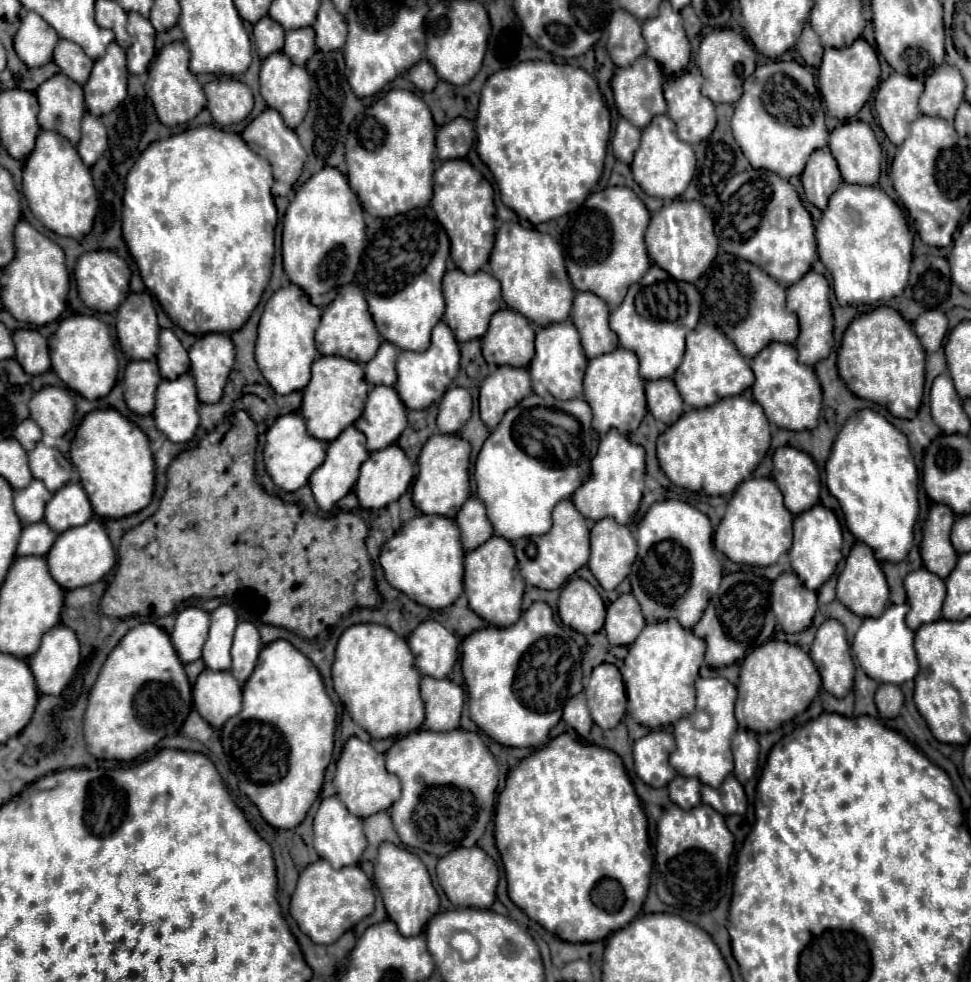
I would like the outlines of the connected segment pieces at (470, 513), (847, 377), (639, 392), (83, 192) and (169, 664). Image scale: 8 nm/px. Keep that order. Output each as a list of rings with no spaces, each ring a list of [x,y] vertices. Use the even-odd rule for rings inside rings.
[[[475,497],[465,501],[455,521],[461,529],[461,543],[465,551],[473,551],[475,547],[483,545],[489,537],[493,537],[493,525],[489,525],[485,505],[481,505],[481,501]]]
[[[879,307],[853,319],[839,347],[837,367],[841,379],[855,395],[887,407],[893,417],[917,417],[925,383],[925,349],[921,349],[911,323],[895,309]]]
[[[619,347],[611,353],[591,359],[585,371],[583,389],[585,401],[593,409],[593,429],[599,435],[605,435],[609,429],[617,429],[619,433],[625,435],[637,431],[639,423],[647,413],[647,405],[645,405],[645,379],[639,375],[635,353],[629,353],[627,349]]]
[[[41,131],[37,145],[23,169],[23,193],[29,201],[33,215],[53,233],[63,237],[85,237],[95,221],[97,193],[93,187],[91,171],[83,165],[77,149],[59,133]]]
[[[153,623],[133,627],[109,653],[89,693],[83,717],[87,751],[95,759],[133,761],[163,737],[179,733],[191,711],[191,685],[167,631]]]

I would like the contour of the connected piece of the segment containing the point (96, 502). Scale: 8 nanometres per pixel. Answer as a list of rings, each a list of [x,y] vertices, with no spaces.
[[[95,409],[85,415],[71,443],[71,463],[79,471],[95,515],[121,519],[145,509],[155,491],[155,463],[147,435],[117,409]]]

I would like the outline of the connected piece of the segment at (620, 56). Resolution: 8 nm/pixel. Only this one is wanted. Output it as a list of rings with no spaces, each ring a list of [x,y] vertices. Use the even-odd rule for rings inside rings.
[[[617,9],[609,19],[607,51],[617,67],[629,67],[645,53],[645,39],[641,37],[641,21],[631,13]]]

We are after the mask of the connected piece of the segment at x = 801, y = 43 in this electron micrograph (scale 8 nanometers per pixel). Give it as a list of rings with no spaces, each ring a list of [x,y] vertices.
[[[807,25],[807,27],[803,29],[803,35],[801,35],[801,39],[797,41],[795,49],[797,49],[797,53],[803,57],[805,65],[809,65],[809,67],[819,67],[821,57],[823,57],[823,45],[821,45],[817,33],[813,33],[811,25]]]

